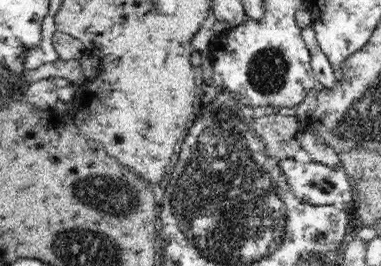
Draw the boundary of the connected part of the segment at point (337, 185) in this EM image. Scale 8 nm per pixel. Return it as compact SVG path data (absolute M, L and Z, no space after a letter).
M294 158L277 160L277 165L288 177L294 196L304 203L340 207L351 207L355 203L351 179L343 167L303 163Z

